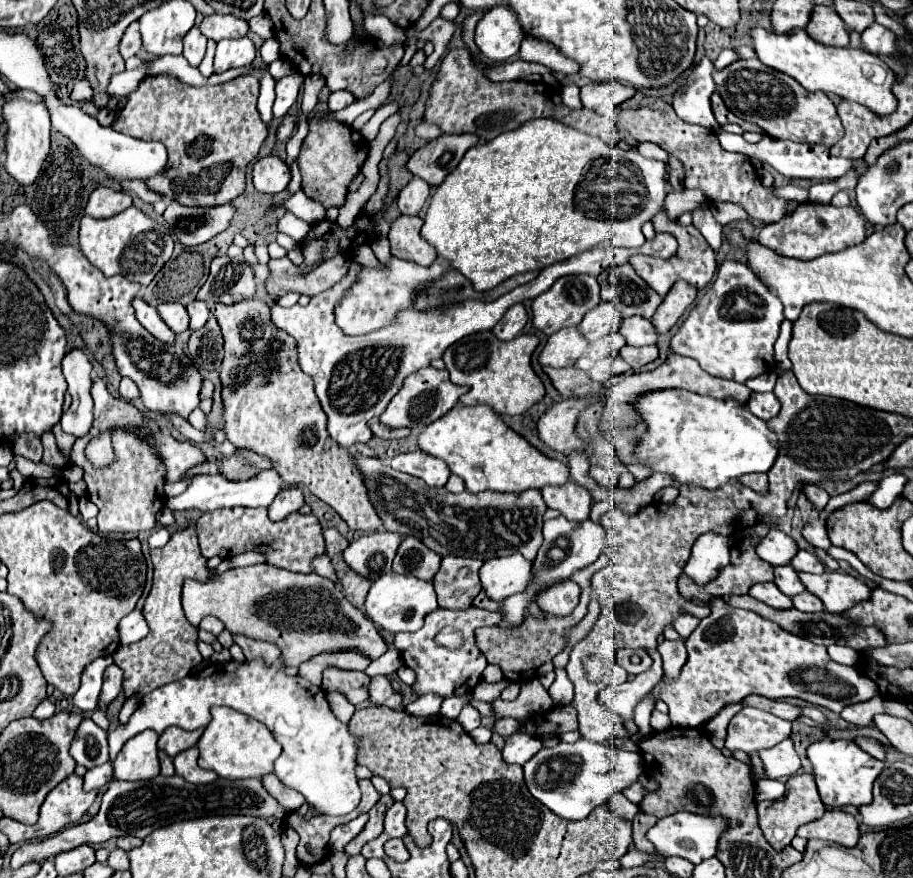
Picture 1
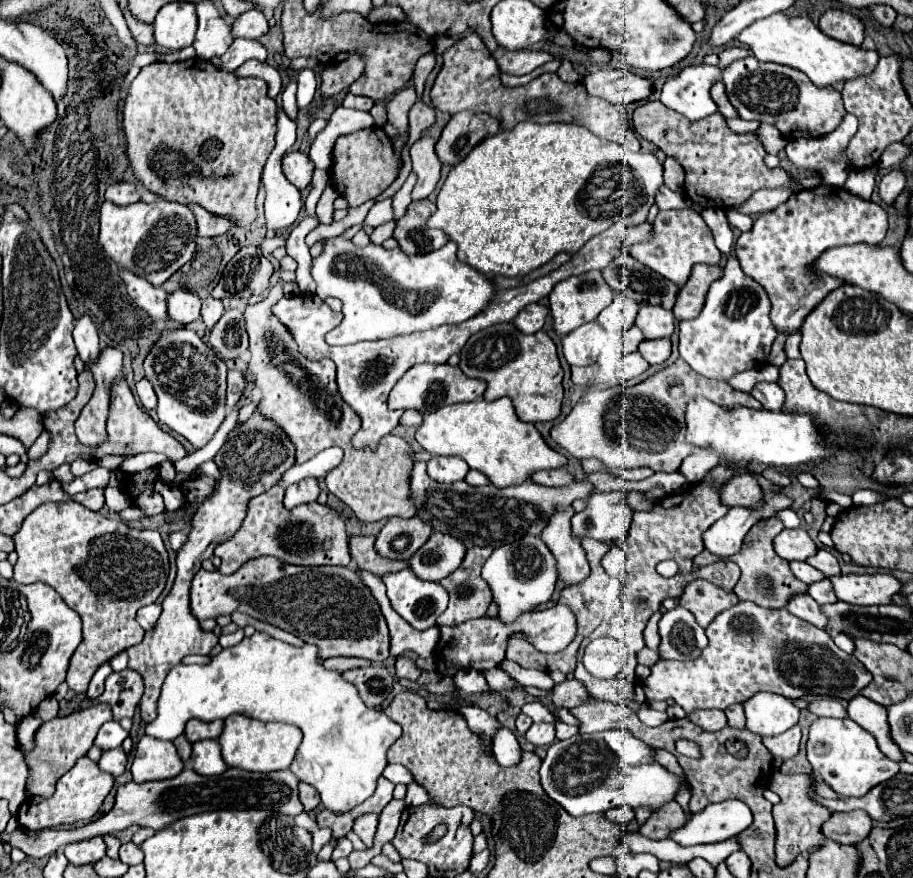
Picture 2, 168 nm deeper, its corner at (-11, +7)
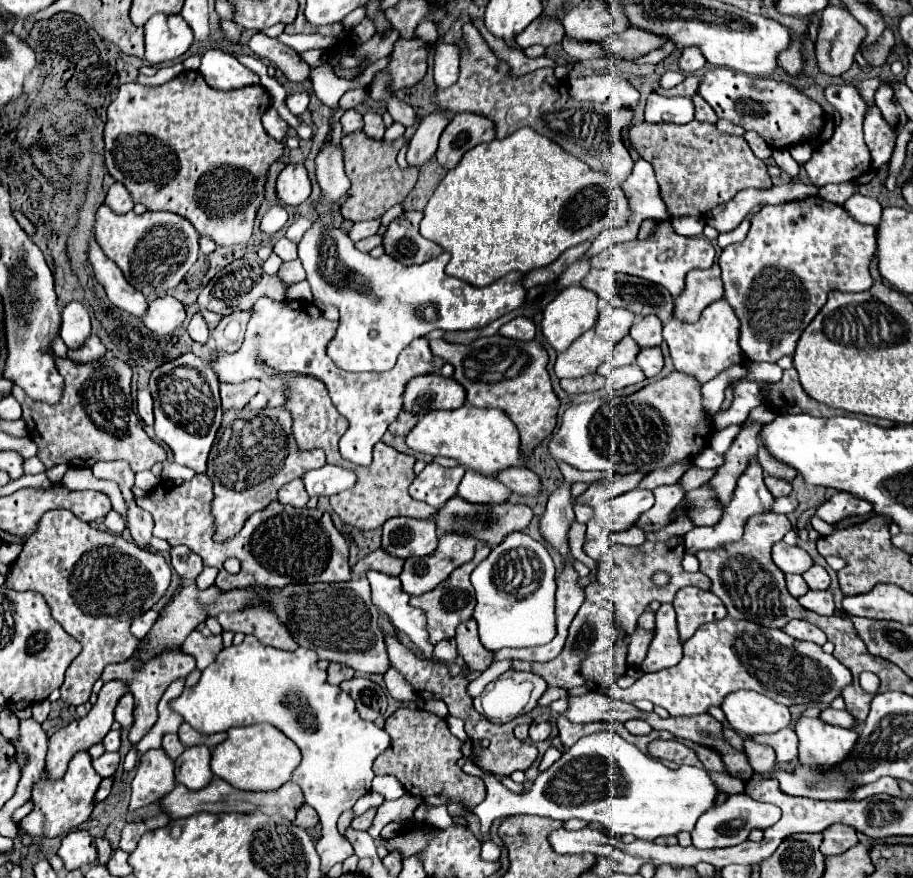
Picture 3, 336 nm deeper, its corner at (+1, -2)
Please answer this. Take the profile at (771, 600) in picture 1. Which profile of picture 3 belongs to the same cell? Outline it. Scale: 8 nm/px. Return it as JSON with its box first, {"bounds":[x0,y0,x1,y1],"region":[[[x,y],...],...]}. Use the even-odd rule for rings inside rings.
{"bounds":[784,619,828,645],"region":[[[794,619],[792,623],[788,623],[788,625],[784,627],[784,631],[786,631],[790,637],[798,639],[798,641],[812,641],[812,643],[816,643],[816,645],[824,645],[824,643],[828,641],[826,635],[824,635],[824,631],[820,631],[816,625],[808,623],[808,621],[798,621],[798,619]]]}

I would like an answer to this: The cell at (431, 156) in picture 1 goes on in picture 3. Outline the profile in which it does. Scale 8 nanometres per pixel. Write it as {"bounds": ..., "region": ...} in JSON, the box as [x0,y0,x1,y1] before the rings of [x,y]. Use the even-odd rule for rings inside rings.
{"bounds":[436,113,494,169],"region":[[[458,113],[452,117],[440,137],[440,145],[436,151],[438,163],[446,169],[454,169],[466,151],[480,143],[492,141],[494,137],[494,123],[488,117]]]}

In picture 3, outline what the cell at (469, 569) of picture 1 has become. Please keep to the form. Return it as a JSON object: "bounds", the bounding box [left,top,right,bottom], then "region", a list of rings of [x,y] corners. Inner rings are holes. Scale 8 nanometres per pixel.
{"bounds":[410,545,490,645],"region":[[[478,545],[476,555],[474,555],[472,561],[464,563],[460,569],[454,569],[450,573],[450,577],[444,583],[440,583],[436,589],[432,589],[430,593],[424,593],[420,597],[412,597],[410,599],[414,603],[414,607],[420,607],[424,611],[424,615],[426,615],[426,631],[428,631],[428,639],[430,639],[432,645],[436,645],[442,639],[452,639],[456,627],[462,621],[472,619],[472,611],[474,611],[474,605],[476,605],[476,599],[474,599],[474,587],[470,583],[470,573],[476,569],[476,565],[480,561],[484,561],[488,557],[488,553],[490,553],[488,545]]]}

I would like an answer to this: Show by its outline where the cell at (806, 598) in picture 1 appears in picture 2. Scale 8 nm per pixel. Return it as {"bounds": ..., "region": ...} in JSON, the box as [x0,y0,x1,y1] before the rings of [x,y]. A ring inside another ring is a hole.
{"bounds":[808,578,838,606],"region":[[[824,578],[824,580],[820,580],[820,582],[812,584],[812,586],[808,586],[808,594],[810,594],[820,606],[838,600],[836,594],[834,594],[834,590],[832,590],[832,584],[828,582],[828,578]]]}

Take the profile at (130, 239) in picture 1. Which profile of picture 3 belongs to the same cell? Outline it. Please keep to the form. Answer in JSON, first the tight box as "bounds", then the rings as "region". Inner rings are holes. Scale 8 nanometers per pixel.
{"bounds":[94,205,200,297],"region":[[[102,205],[96,213],[94,233],[106,257],[110,257],[122,269],[130,285],[134,285],[146,297],[150,293],[162,295],[170,287],[176,287],[176,283],[184,279],[184,275],[198,259],[200,235],[192,223],[176,213],[146,211],[144,215],[136,215],[134,211],[128,211],[124,215],[116,215],[110,207]]]}

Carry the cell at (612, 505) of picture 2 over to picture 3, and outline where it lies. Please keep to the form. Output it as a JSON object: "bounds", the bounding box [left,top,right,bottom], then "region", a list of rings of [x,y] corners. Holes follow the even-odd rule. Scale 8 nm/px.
{"bounds":[596,489,654,533],"region":[[[634,489],[618,495],[610,503],[596,507],[596,517],[606,533],[618,533],[634,525],[634,521],[654,505],[654,493],[648,489]]]}

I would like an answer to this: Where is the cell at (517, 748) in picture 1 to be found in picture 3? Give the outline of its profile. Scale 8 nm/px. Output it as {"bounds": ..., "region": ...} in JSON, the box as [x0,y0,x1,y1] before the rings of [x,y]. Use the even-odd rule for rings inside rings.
{"bounds":[530,723,552,743],"region":[[[532,723],[530,725],[530,741],[534,741],[534,743],[544,741],[550,737],[550,731],[552,731],[550,723]]]}

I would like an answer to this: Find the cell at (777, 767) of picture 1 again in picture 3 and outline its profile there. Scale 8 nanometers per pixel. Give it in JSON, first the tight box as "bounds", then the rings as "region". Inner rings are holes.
{"bounds":[752,727,798,761],"region":[[[790,727],[780,729],[778,733],[770,733],[770,735],[754,735],[752,739],[756,743],[770,745],[776,751],[778,761],[794,761],[798,755],[798,735]]]}

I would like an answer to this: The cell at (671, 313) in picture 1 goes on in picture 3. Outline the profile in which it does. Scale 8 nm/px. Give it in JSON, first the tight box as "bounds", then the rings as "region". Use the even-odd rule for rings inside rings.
{"bounds":[674,263,724,323],"region":[[[714,263],[710,269],[694,269],[686,275],[686,289],[674,299],[674,317],[686,323],[696,323],[704,307],[724,297],[720,267]]]}

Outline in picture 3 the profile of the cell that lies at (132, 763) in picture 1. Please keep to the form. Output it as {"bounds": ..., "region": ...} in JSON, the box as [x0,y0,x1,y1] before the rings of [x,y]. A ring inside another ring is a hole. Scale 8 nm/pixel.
{"bounds":[128,749,176,811],"region":[[[150,749],[140,757],[136,777],[132,781],[132,799],[128,811],[152,805],[176,787],[174,761],[168,759],[164,749]]]}

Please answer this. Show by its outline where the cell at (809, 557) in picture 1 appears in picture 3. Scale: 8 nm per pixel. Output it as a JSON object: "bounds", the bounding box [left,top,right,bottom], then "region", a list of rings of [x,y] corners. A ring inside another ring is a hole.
{"bounds":[802,565,830,589],"region":[[[812,565],[802,577],[810,589],[828,589],[830,585],[830,575],[826,573],[824,567],[818,567],[818,565]]]}

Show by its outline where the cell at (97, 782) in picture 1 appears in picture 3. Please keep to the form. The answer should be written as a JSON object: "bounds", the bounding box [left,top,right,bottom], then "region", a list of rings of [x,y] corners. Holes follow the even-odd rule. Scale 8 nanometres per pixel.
{"bounds":[92,753,120,777],"region":[[[104,753],[102,757],[94,759],[92,765],[100,777],[112,777],[120,765],[120,753]]]}

